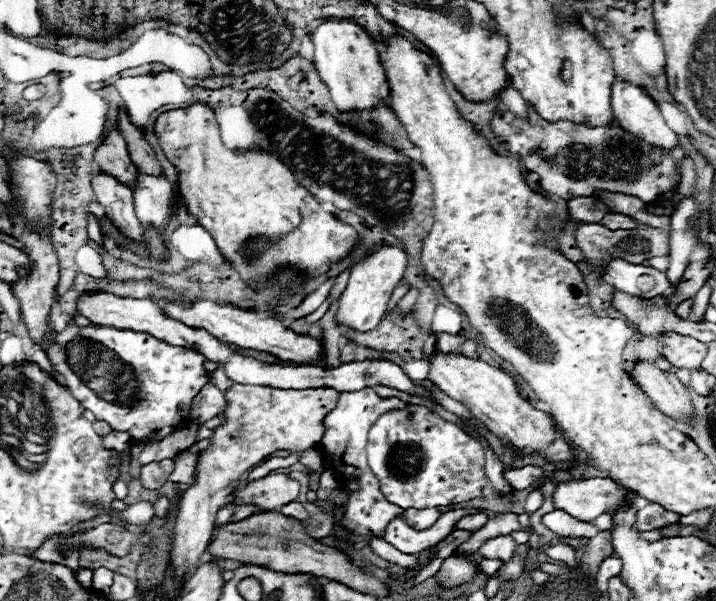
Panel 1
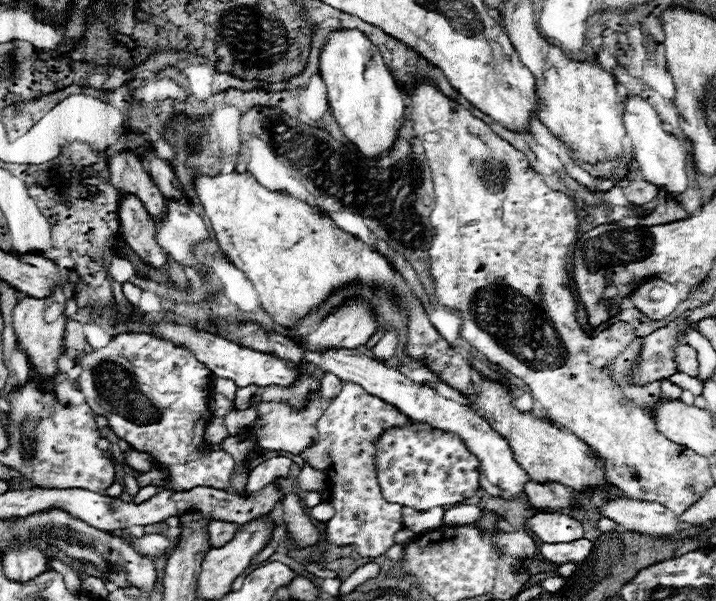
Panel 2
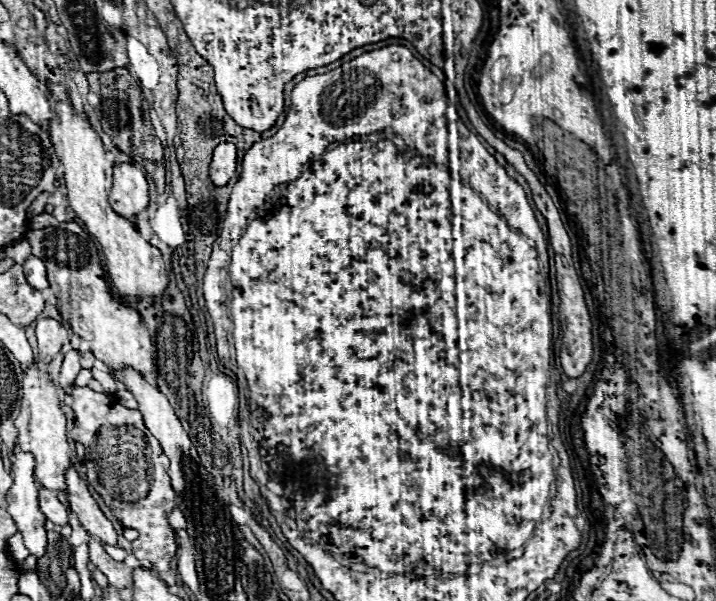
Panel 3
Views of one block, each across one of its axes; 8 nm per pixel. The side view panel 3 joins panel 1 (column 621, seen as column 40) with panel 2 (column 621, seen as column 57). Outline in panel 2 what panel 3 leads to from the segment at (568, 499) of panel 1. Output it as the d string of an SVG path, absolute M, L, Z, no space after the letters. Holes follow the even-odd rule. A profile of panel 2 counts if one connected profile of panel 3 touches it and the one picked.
M606 498L598 502L598 512L604 518L622 524L626 530L642 532L648 536L674 534L680 526L676 514L656 502L644 502L634 498Z

